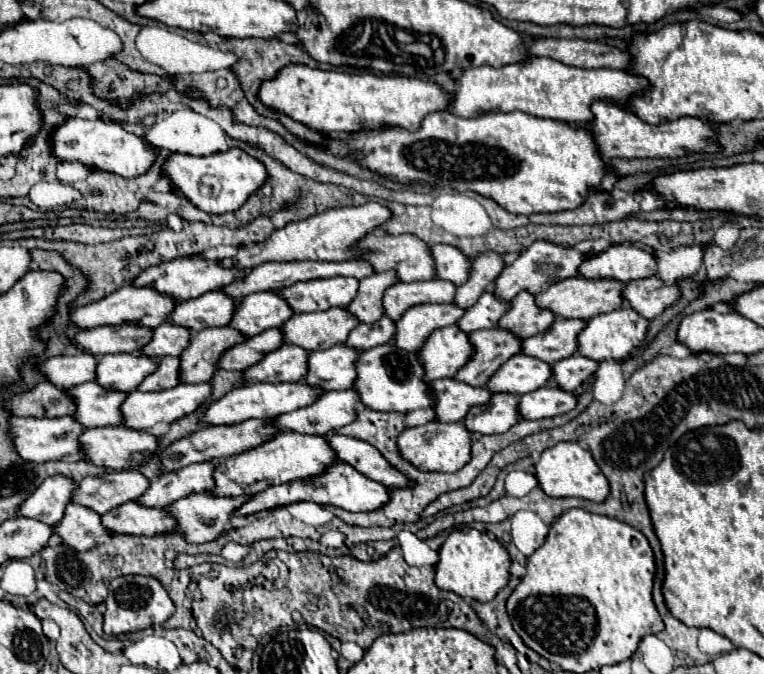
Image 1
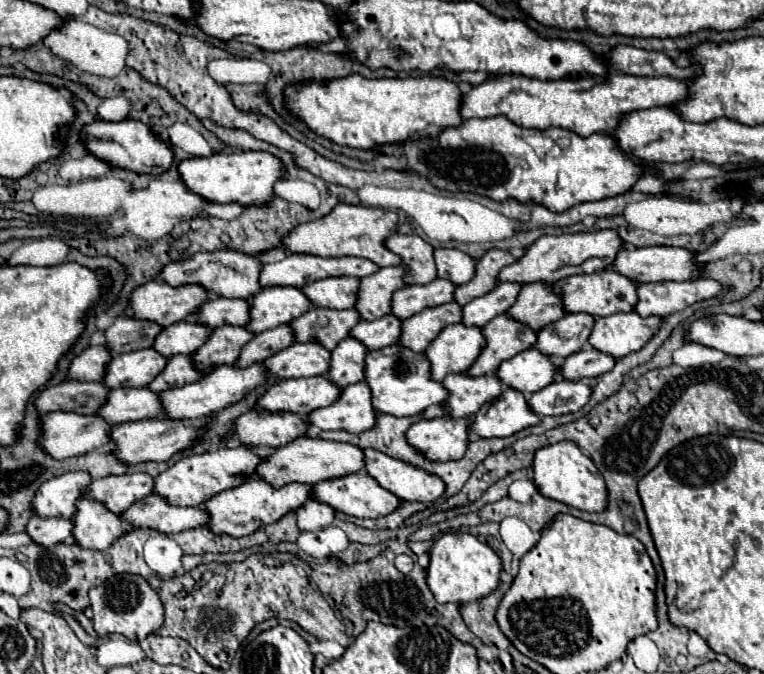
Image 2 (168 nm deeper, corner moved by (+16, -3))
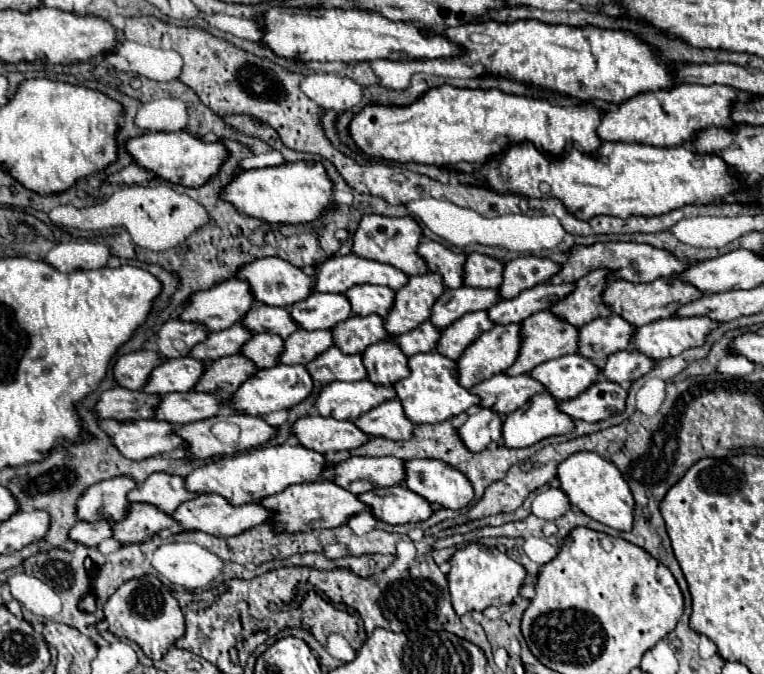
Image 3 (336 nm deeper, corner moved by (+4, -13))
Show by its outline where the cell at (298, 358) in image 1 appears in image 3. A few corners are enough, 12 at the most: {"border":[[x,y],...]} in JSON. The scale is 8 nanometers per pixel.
{"border":[[330,347],[306,365],[314,381],[360,381],[362,355]]}

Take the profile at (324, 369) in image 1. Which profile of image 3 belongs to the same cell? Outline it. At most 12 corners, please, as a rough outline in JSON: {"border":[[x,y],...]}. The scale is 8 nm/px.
{"border":[[396,337],[362,353],[368,379],[394,385],[410,375]]}

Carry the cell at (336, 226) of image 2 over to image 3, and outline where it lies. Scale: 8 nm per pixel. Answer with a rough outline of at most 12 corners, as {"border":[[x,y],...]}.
{"border":[[364,215],[352,253],[428,273],[414,217]]}

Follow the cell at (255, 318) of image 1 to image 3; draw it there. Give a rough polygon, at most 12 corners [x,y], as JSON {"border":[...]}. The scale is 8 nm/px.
{"border":[[314,293],[290,307],[302,329],[352,317],[342,293]]}

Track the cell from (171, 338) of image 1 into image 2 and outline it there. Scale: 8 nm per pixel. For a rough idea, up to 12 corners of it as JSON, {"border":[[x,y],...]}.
{"border":[[178,321],[156,335],[152,349],[164,357],[190,355],[210,329]]}

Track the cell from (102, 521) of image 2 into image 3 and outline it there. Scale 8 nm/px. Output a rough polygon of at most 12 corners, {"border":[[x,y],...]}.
{"border":[[132,503],[114,523],[124,545],[144,543],[176,521],[150,503]]}

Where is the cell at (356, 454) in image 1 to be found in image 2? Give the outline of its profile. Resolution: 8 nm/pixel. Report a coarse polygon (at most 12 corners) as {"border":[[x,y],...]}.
{"border":[[374,449],[366,473],[402,501],[434,501],[444,483]]}

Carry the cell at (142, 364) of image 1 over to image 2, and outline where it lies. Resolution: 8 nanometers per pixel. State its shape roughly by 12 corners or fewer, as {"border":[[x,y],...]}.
{"border":[[154,349],[112,357],[102,385],[146,387],[166,365]]}

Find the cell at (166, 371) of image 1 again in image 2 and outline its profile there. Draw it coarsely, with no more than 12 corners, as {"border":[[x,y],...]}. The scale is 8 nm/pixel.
{"border":[[190,355],[168,359],[164,373],[148,385],[164,391],[194,383],[202,377],[192,367]]}

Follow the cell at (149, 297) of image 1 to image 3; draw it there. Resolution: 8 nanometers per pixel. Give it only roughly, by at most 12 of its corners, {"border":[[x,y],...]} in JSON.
{"border":[[228,279],[192,297],[182,321],[228,329],[256,303],[250,283]]}

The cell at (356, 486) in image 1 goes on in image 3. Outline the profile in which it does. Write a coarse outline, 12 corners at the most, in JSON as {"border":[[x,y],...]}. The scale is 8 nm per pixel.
{"border":[[406,485],[358,497],[390,525],[426,521],[432,503]]}

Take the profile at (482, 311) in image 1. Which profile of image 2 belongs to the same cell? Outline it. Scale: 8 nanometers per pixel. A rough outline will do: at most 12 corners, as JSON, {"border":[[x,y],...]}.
{"border":[[496,285],[464,305],[462,323],[486,325],[510,309],[520,285]]}

